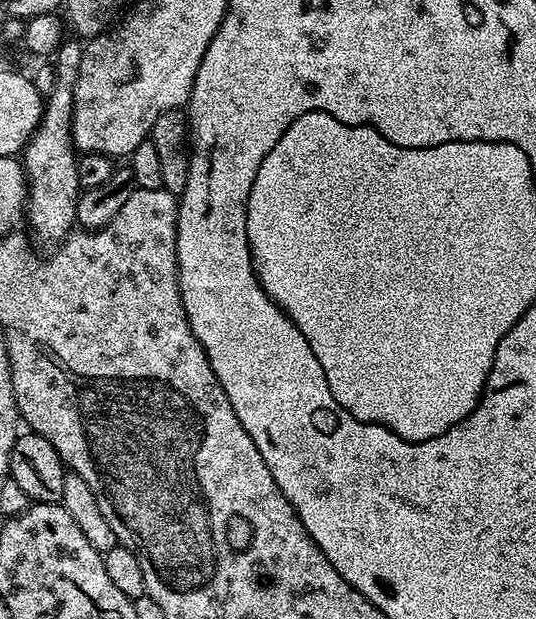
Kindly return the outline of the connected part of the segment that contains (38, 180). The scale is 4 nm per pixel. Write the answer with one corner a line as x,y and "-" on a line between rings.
70,38
63,39
58,46
57,52
52,57
55,72
54,89
44,97
40,122
20,153
22,166
26,170
26,183
28,185
28,207
24,213
25,219
28,224
30,220
31,230
40,239
54,240
53,242
65,240
75,227
77,202
80,195
78,187
78,162
80,156
74,146
72,126
74,125
74,87
76,86
76,78
80,78
83,45
77,39
74,40
70,40

